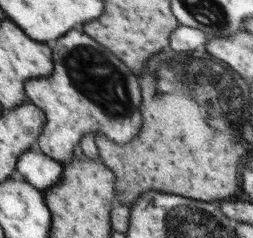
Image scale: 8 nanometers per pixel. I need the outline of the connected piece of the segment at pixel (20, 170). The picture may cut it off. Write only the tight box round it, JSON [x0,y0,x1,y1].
[16,147,63,192]

